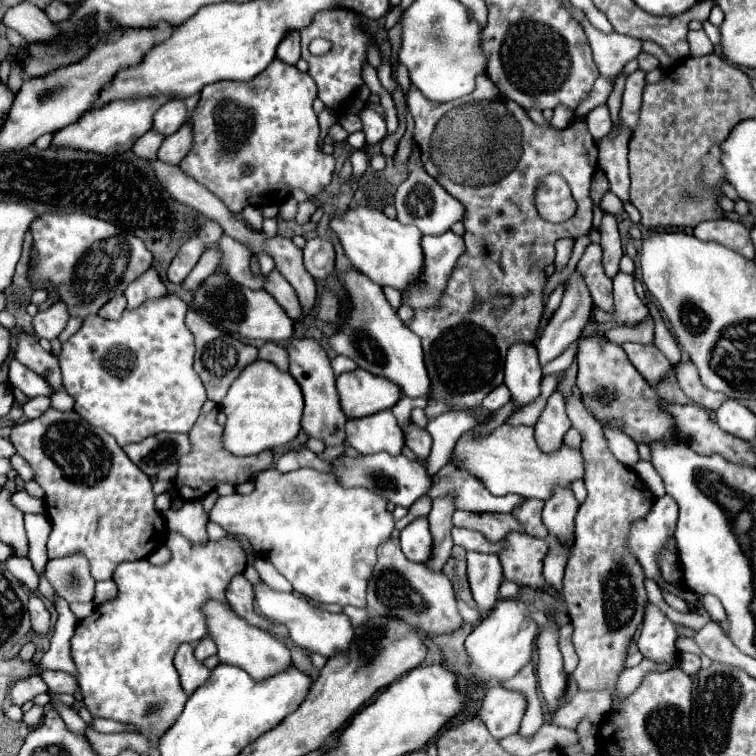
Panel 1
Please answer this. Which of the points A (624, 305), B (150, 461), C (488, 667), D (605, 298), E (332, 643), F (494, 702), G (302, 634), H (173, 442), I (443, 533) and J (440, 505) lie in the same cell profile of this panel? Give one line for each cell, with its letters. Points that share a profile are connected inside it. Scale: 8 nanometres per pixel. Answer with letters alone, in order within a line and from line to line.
A
B H
C
D
E G
F
I J

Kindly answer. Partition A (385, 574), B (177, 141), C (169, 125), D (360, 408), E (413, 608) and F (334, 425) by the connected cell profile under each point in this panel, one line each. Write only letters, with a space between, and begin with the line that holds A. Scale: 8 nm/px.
A E
B
C
D
F

